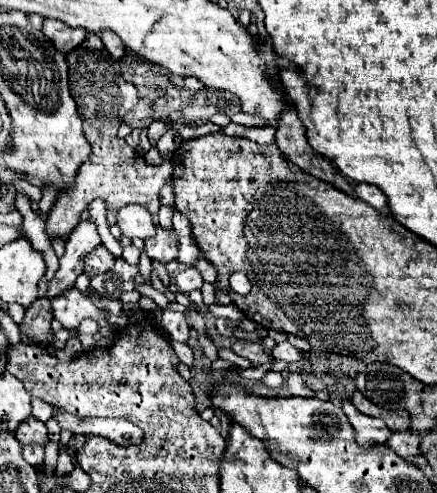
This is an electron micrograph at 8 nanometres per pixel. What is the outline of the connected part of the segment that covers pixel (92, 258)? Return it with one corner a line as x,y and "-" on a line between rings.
101,243
99,247
95,247
89,255
87,255
87,261
85,261
85,273
91,277
91,275
97,275
97,273
103,273
103,271
109,271
113,267
115,259
113,255
105,249
105,245

